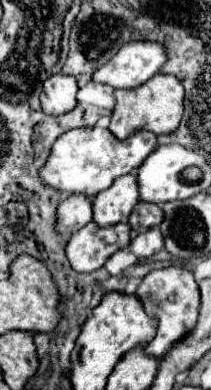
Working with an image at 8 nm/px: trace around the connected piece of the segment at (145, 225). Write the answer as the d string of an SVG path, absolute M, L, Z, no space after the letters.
M139 202L129 216L129 224L135 234L159 226L161 220L163 220L163 210L157 204L149 204L149 202Z

